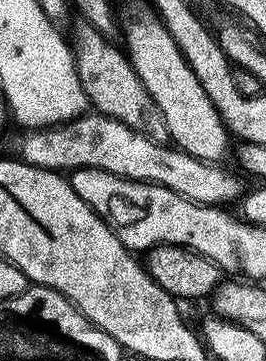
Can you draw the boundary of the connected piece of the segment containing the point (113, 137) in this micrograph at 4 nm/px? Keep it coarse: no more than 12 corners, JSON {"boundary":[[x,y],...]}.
{"boundary":[[104,114],[30,128],[17,157],[100,168],[202,206],[243,197],[225,165]]}

